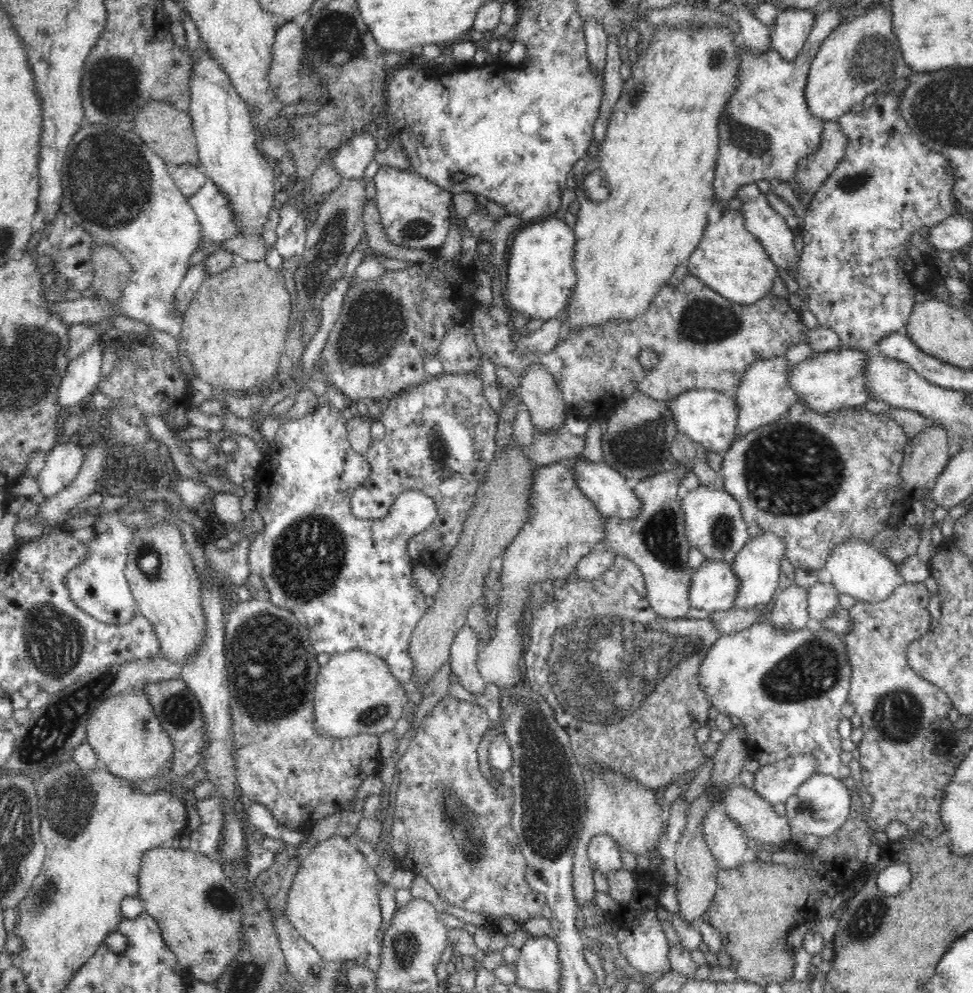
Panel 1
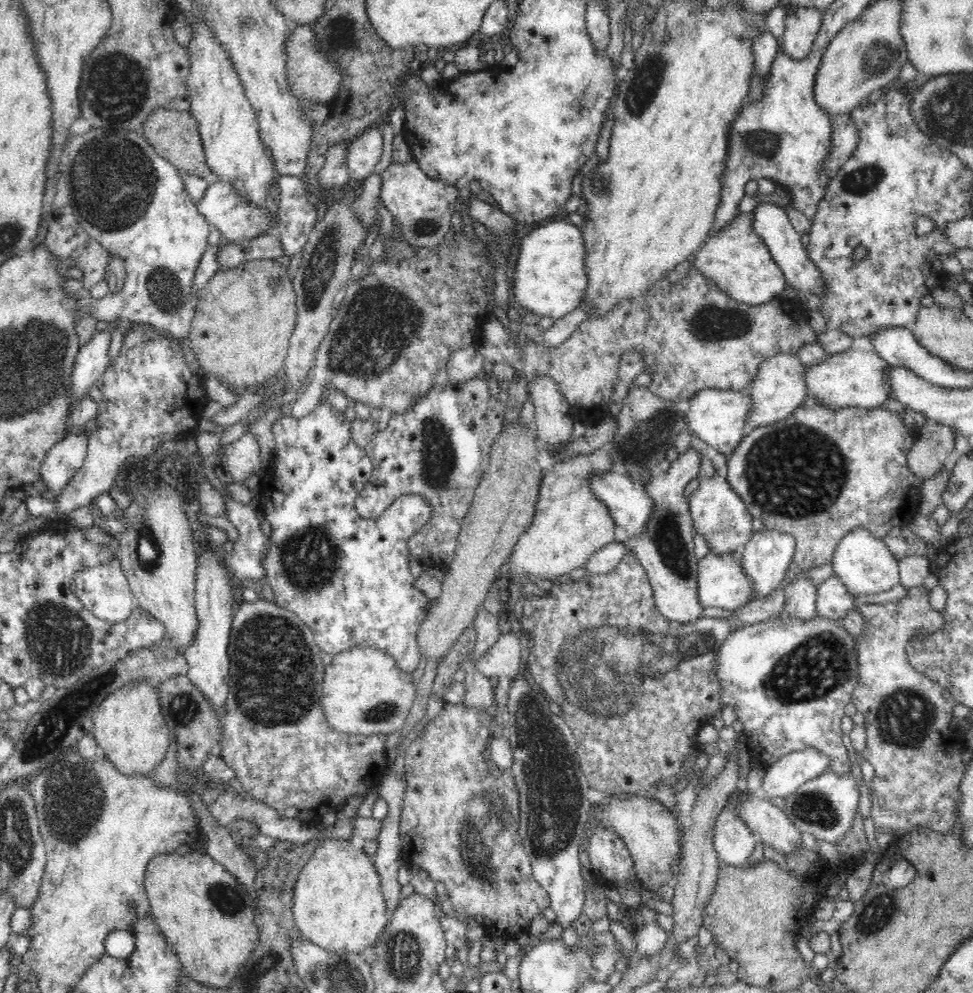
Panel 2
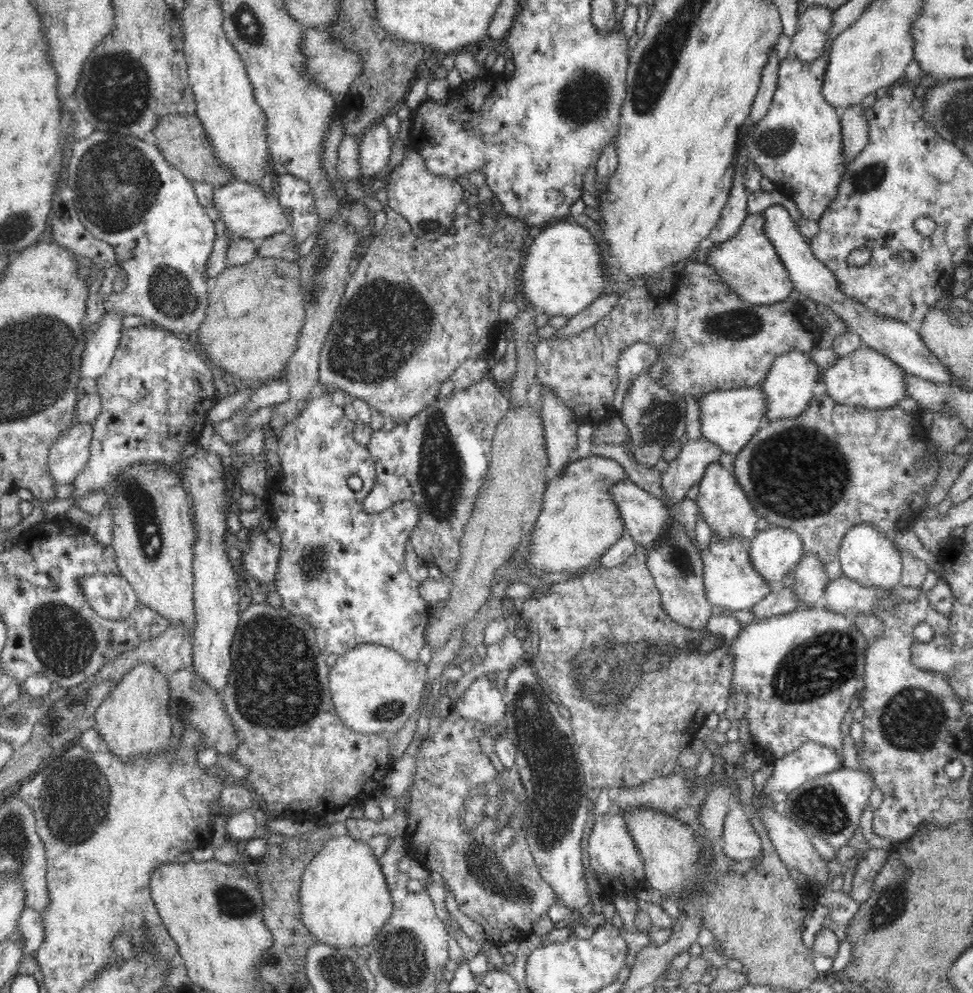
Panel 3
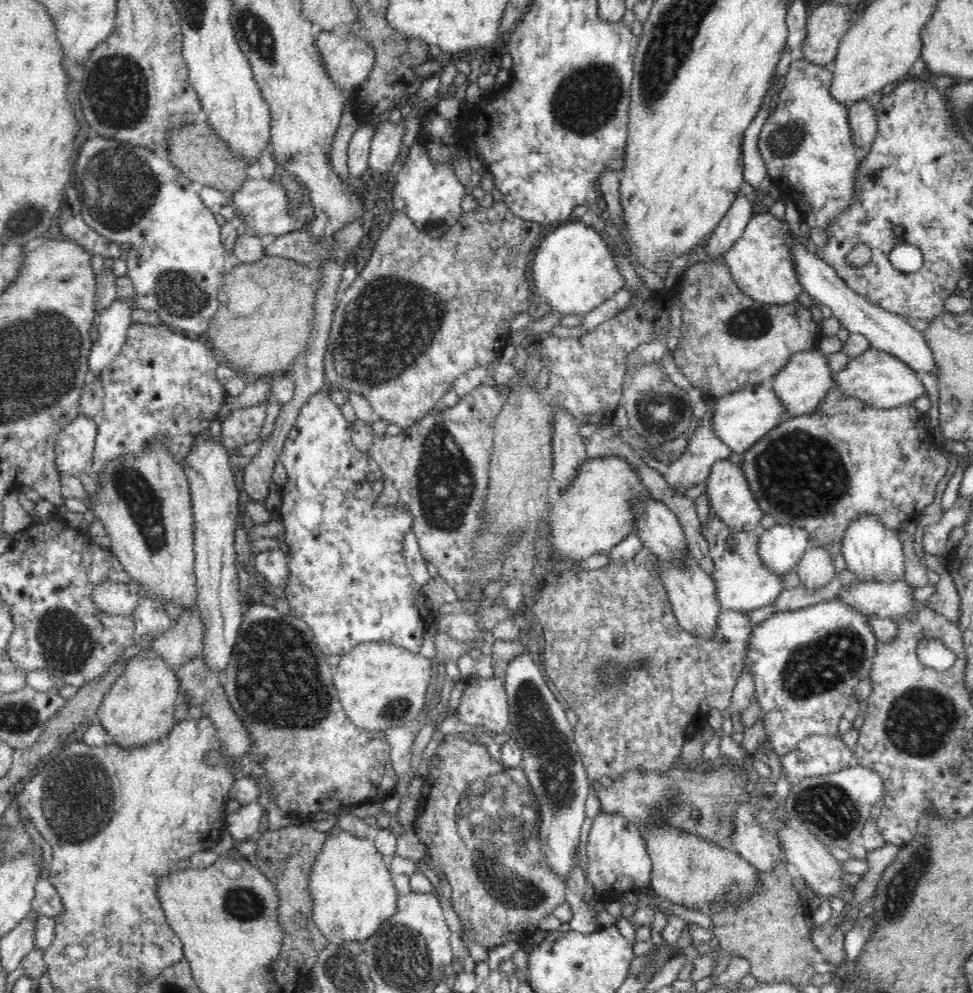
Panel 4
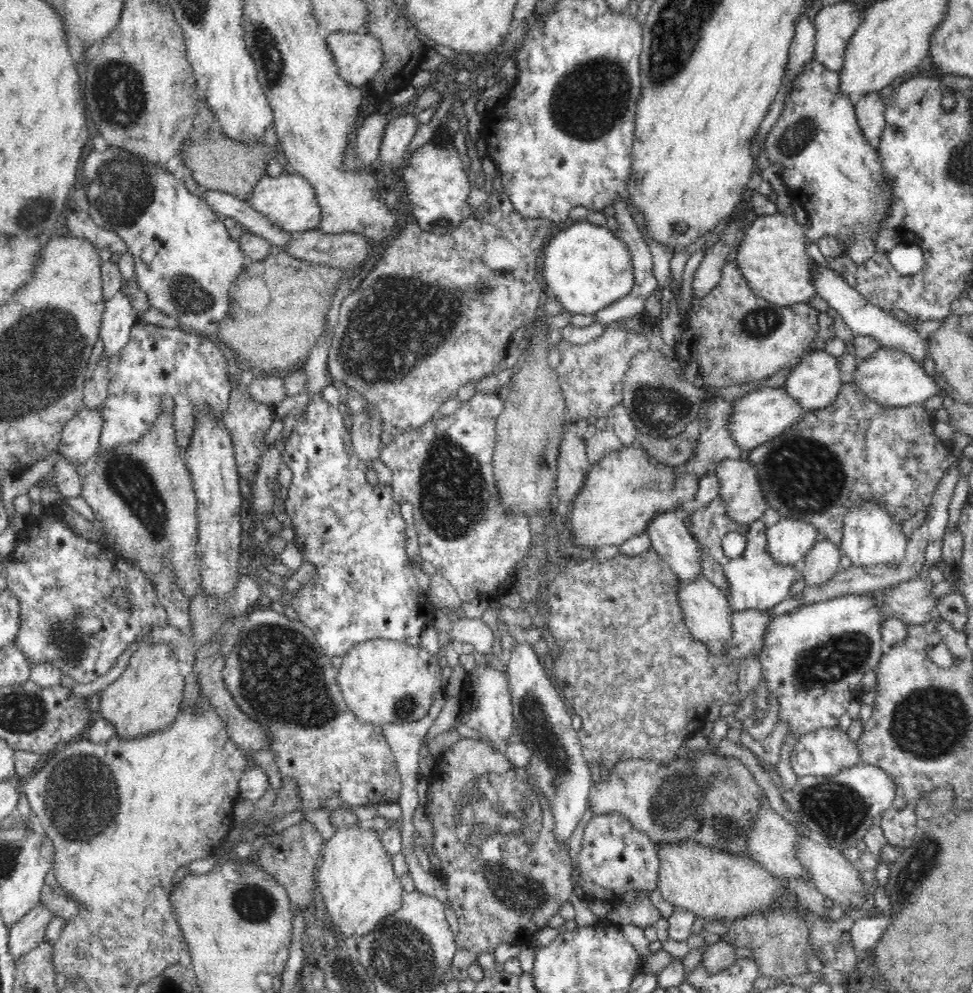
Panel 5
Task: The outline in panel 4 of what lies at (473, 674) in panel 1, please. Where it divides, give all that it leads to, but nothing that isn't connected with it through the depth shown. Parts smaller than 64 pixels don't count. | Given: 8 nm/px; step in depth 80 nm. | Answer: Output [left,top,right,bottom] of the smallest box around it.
[456,676,509,732]

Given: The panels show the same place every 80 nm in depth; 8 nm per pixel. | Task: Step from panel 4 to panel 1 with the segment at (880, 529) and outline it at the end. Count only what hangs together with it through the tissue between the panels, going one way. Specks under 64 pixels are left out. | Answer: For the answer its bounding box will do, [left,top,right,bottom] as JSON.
[824,540,902,603]

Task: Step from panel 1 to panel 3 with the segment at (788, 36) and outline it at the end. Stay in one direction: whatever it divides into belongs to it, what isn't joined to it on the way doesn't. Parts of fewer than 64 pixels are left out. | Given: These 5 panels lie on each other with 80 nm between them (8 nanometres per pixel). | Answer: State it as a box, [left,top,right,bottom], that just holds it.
[791,6,833,61]

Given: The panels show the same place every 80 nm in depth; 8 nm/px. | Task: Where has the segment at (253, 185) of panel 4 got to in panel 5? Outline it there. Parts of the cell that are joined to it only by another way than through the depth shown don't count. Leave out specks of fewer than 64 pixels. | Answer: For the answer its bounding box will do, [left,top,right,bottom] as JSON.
[244,172,321,233]

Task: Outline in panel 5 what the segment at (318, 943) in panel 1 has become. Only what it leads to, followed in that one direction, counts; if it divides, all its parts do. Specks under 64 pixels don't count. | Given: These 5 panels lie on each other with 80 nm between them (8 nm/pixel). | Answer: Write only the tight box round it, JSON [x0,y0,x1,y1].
[316,826,405,939]

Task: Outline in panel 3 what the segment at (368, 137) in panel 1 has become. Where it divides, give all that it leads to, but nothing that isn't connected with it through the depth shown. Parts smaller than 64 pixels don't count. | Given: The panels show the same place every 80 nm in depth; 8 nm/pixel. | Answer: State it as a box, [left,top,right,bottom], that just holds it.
[358,123,392,181]

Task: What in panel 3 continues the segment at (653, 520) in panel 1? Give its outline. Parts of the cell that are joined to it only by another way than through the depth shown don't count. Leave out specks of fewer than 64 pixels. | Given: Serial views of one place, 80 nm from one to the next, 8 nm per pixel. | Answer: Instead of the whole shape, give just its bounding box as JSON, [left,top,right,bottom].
[645,436,723,630]

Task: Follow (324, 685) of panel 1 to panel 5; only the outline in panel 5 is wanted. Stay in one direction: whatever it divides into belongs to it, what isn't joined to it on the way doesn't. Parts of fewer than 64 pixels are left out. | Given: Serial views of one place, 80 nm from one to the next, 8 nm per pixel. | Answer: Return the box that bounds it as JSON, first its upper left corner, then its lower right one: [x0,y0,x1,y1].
[337,639,444,726]

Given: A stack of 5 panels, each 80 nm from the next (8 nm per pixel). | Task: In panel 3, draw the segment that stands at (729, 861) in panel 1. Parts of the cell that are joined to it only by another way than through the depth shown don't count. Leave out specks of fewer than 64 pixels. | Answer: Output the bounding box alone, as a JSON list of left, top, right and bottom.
[719,804,764,863]

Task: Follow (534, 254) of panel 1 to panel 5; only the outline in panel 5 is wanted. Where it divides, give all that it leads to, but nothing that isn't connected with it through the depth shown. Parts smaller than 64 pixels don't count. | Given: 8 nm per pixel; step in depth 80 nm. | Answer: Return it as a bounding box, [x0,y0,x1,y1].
[539,220,635,314]

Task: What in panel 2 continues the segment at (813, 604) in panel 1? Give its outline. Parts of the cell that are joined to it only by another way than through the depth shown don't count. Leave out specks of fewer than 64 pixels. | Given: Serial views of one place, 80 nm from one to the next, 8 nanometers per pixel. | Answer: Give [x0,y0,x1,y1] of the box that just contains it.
[816,576,857,621]

